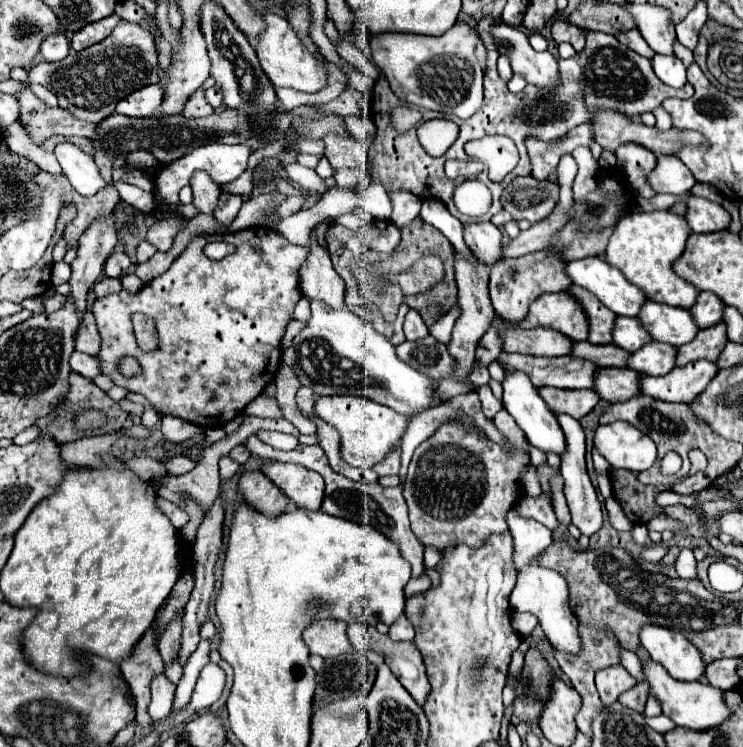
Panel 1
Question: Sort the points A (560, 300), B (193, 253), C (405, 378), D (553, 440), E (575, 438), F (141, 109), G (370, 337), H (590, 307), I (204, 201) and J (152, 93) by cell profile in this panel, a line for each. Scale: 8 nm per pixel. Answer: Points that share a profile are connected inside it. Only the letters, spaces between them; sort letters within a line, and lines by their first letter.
A
B
C G
D
E
F J
H
I

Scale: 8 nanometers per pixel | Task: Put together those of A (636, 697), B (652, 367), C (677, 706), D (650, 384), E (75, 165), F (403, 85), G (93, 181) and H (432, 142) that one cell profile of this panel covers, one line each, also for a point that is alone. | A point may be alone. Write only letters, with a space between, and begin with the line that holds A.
A
B
C
D
E G
F
H

